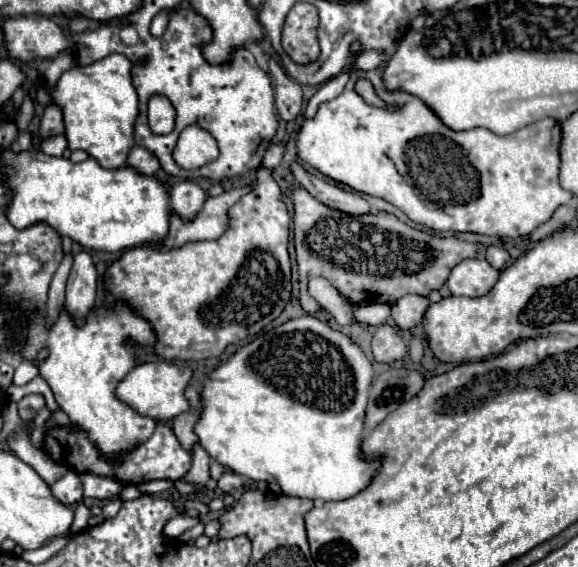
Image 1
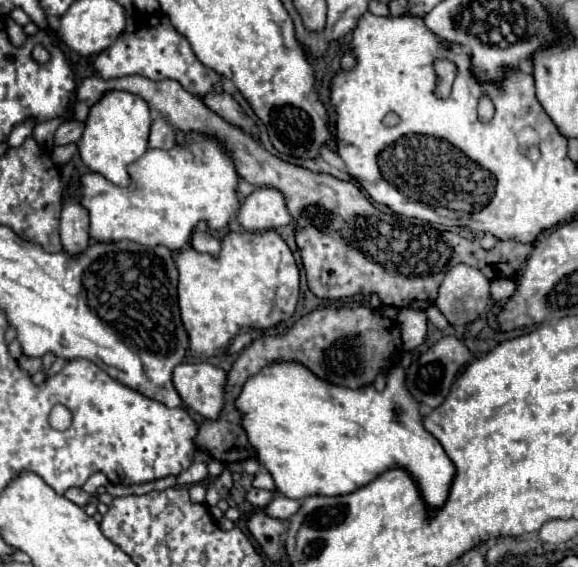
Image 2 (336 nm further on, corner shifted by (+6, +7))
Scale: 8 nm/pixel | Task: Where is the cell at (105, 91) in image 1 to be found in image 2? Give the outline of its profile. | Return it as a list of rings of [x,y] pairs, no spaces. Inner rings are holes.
[[[108,91],[92,109],[86,119],[84,135],[78,141],[78,151],[84,161],[84,165],[106,177],[118,187],[130,185],[130,175],[126,167],[130,163],[136,163],[148,149],[148,135],[150,135],[150,107],[148,103],[138,97],[130,95],[126,91]]]

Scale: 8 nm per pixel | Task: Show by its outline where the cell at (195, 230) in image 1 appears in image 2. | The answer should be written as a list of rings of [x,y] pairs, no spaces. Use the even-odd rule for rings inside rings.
[[[268,187],[258,189],[244,199],[238,219],[246,231],[268,231],[294,223],[286,209],[284,195]]]

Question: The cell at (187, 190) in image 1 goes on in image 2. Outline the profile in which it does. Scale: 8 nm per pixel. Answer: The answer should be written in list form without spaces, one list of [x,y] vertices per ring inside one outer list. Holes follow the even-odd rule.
[[[200,231],[194,235],[192,239],[192,247],[198,251],[198,253],[208,253],[212,257],[218,257],[218,251],[220,251],[220,241],[210,233],[210,231]]]

